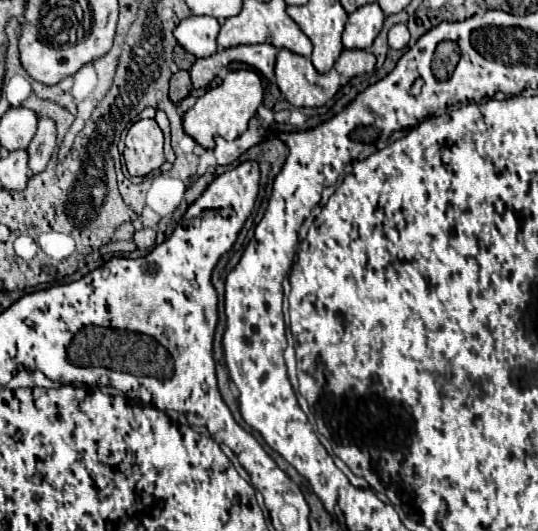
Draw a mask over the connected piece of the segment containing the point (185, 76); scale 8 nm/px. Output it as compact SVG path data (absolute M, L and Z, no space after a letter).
M177 71L177 73L173 73L173 77L171 77L171 89L169 89L169 99L177 105L187 95L197 95L197 89L191 83L189 71Z

